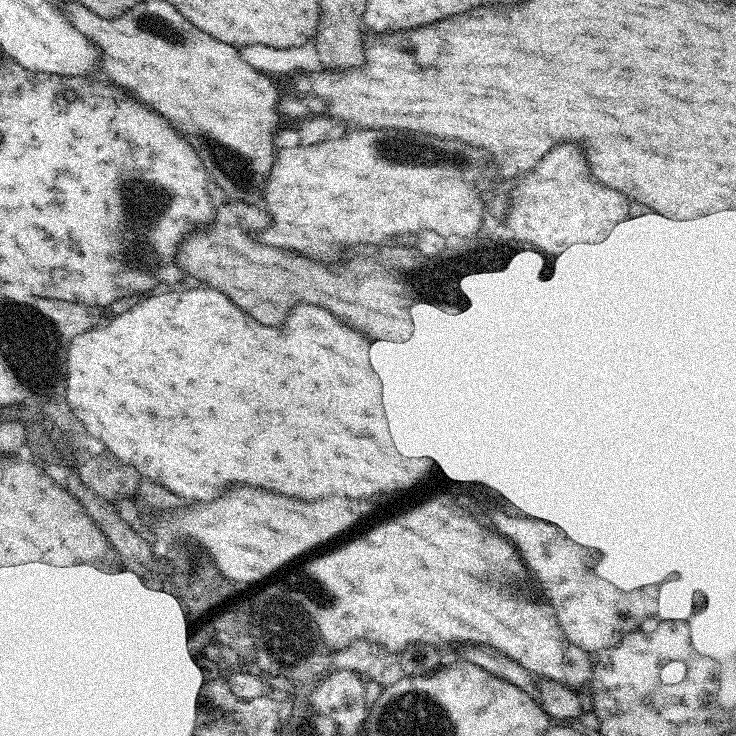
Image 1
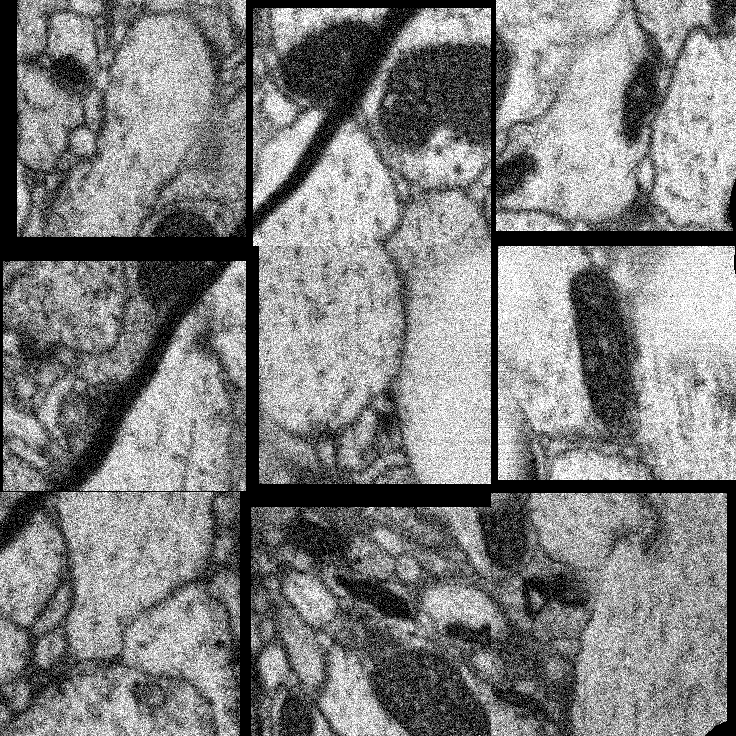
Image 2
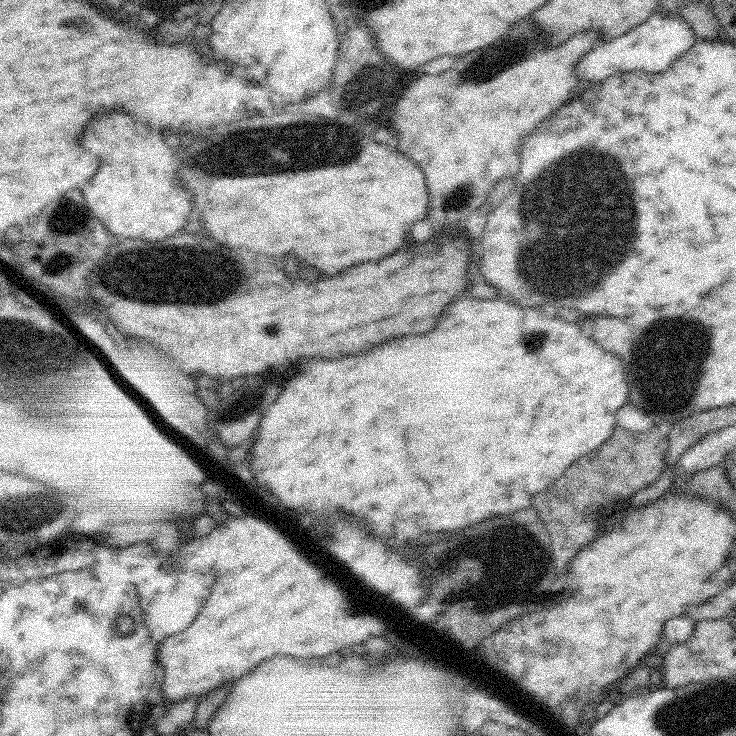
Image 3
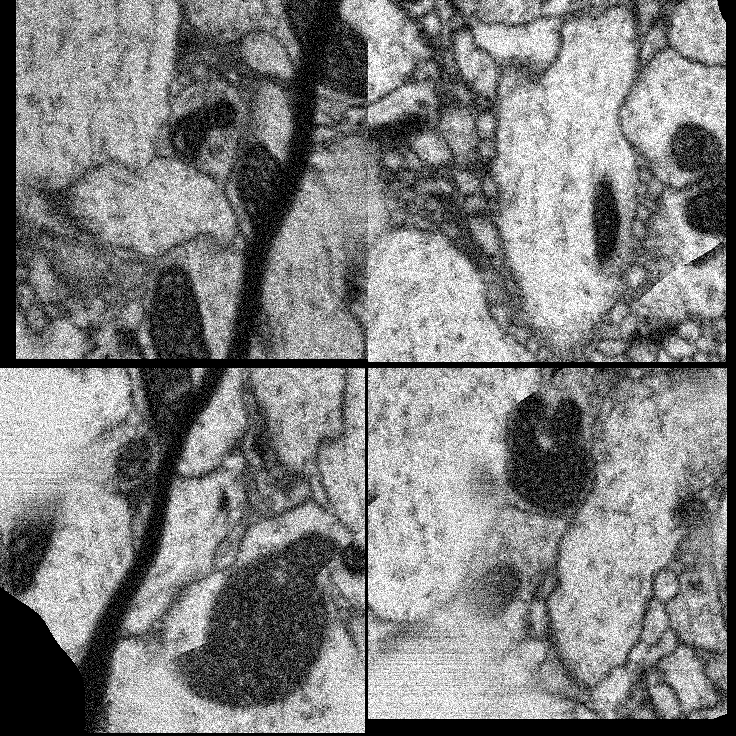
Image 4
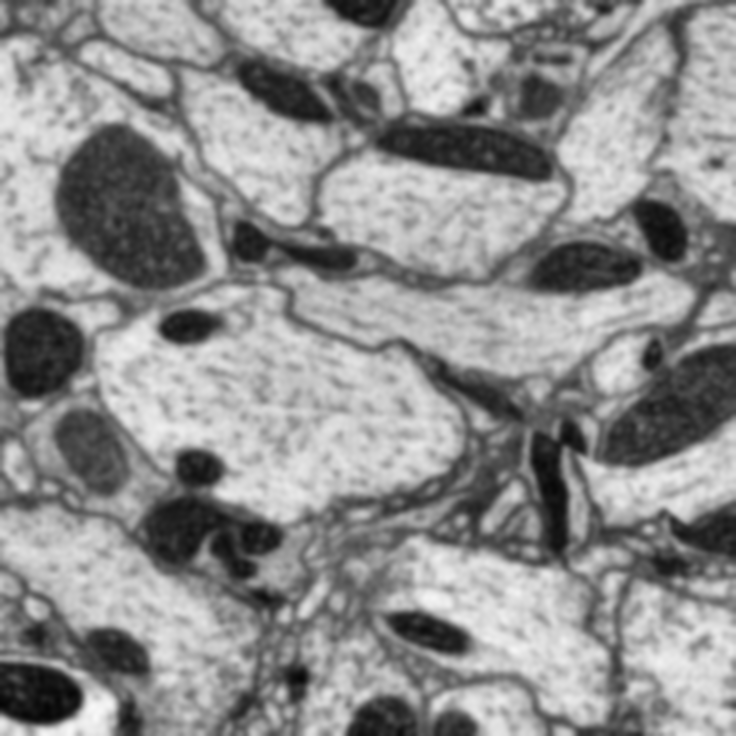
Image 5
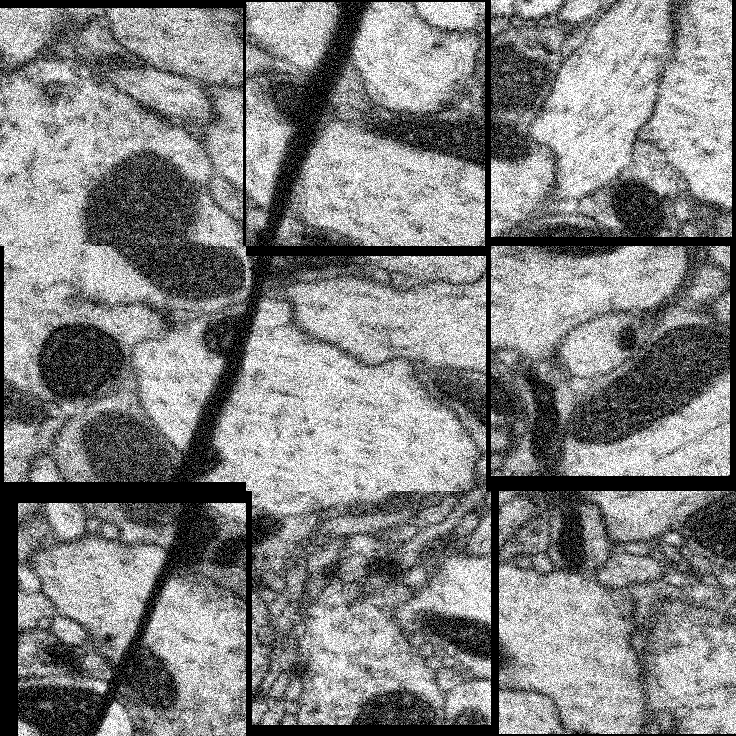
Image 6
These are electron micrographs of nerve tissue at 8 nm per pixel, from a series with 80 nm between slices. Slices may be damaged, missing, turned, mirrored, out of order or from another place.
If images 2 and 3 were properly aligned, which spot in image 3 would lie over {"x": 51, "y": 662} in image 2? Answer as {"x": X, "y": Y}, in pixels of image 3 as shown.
{"x": 172, "y": 709}

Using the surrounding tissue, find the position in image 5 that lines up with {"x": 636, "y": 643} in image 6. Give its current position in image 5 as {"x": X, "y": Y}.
{"x": 622, "y": 639}

